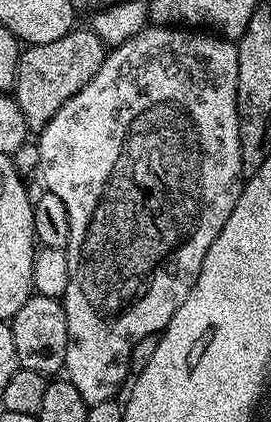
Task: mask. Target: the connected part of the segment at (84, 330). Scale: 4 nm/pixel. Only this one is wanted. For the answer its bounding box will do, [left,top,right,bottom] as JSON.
[37,24,243,405]

